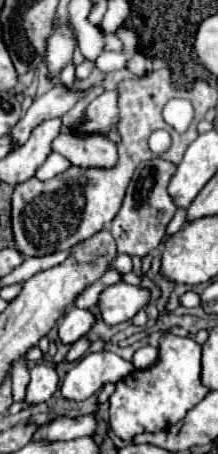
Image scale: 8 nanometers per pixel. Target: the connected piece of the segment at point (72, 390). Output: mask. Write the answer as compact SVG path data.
M101 351L79 359L61 381L61 397L69 401L85 401L95 395L105 383L117 383L135 371L132 368L115 368L115 353Z

